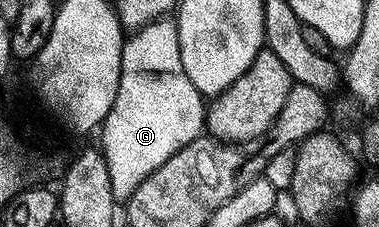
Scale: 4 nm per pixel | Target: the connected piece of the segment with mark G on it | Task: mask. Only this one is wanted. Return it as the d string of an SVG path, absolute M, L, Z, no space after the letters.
M165 18L150 22L144 28L135 29L125 39L122 50L122 74L118 94L114 98L114 106L110 114L104 119L102 133L104 132L104 144L102 151L106 158L106 166L110 170L110 186L117 201L127 201L128 195L134 191L141 182L166 158L170 158L182 146L189 144L191 140L201 135L206 128L206 100L200 95L199 90L186 78L182 70L182 58L180 57L180 43L178 42L178 30L176 20Z

